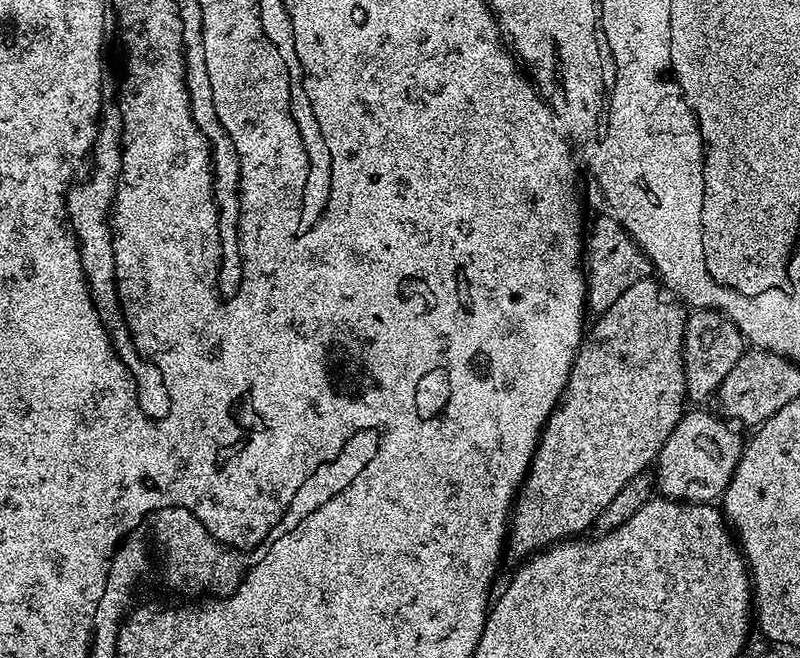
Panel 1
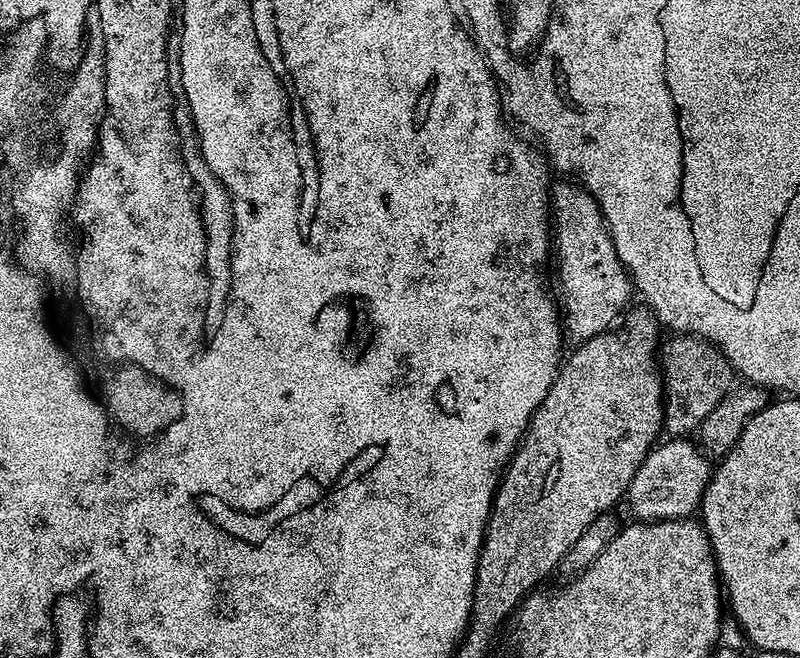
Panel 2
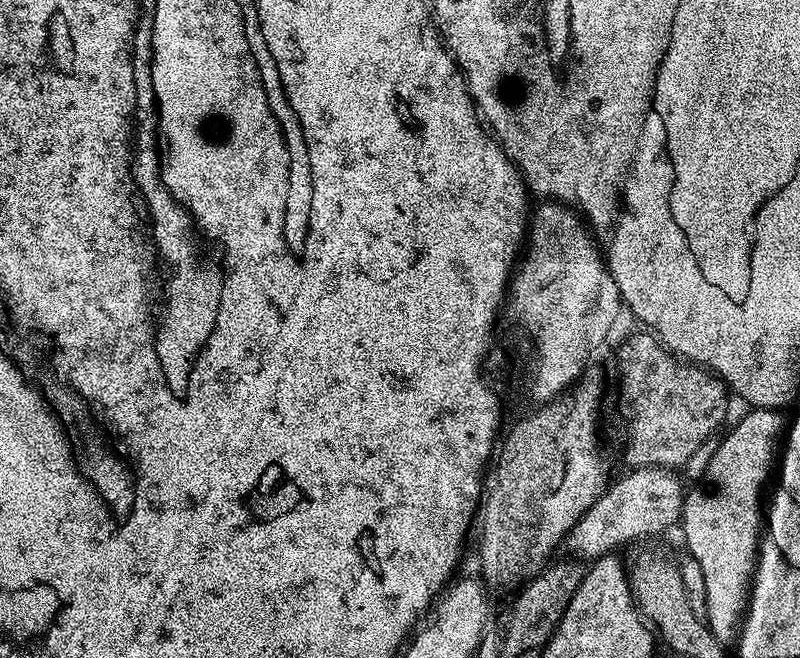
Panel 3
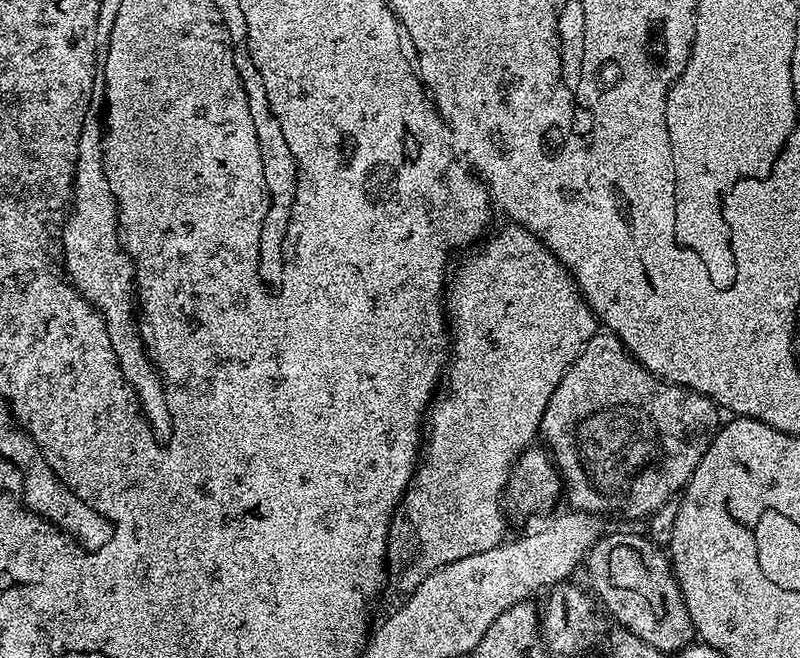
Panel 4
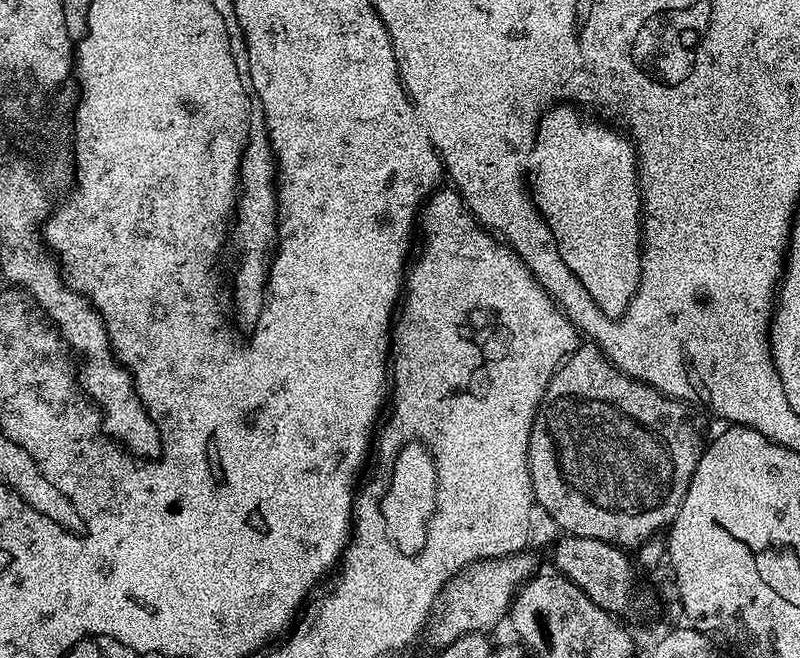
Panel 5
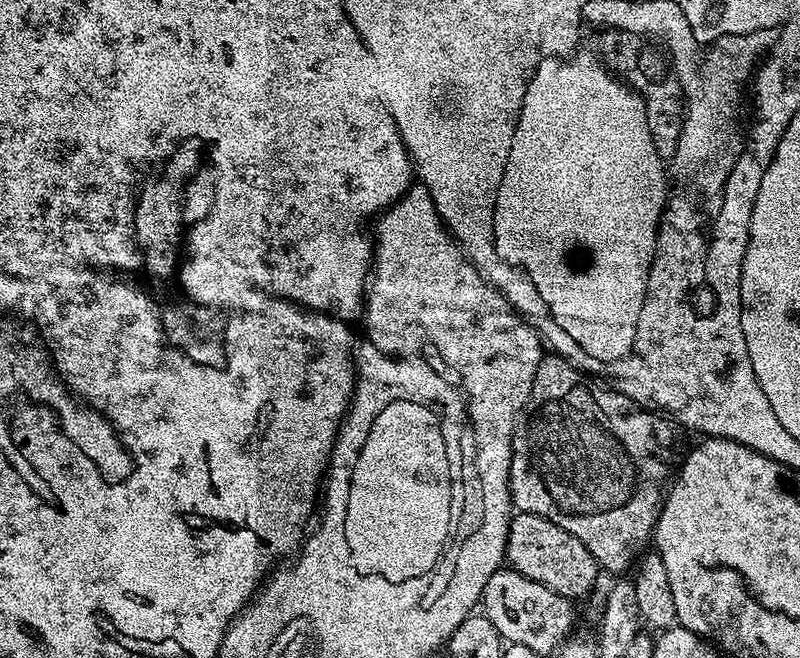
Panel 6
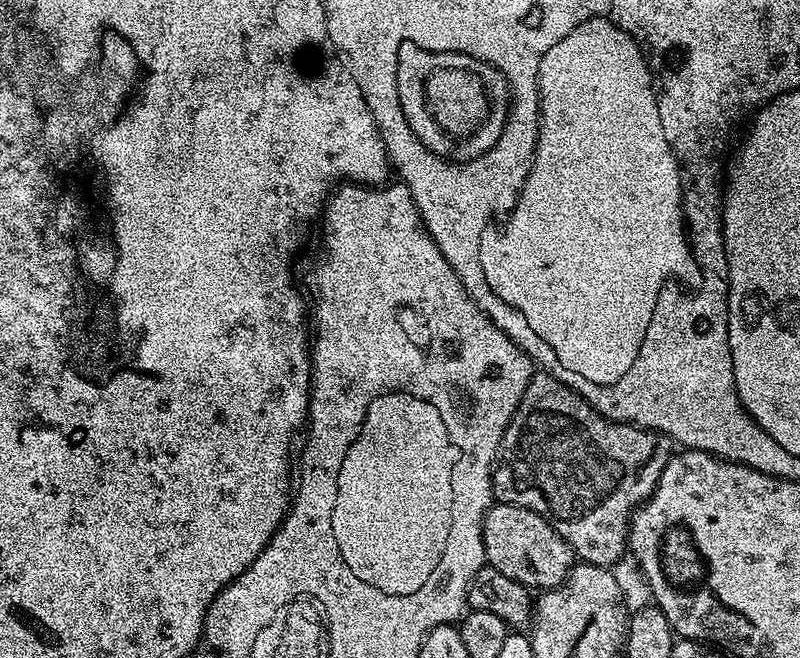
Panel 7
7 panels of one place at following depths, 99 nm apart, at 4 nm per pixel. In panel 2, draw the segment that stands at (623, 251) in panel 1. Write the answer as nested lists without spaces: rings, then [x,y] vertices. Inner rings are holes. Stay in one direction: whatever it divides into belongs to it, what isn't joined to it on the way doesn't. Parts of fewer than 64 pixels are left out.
[[[560,178],[557,184],[555,181],[551,185],[550,204],[554,209],[554,264],[556,260],[560,267],[556,276],[560,279],[558,304],[562,309],[562,328],[567,335],[569,332],[573,336],[573,341],[583,342],[609,331],[621,319],[620,311],[627,306],[628,299],[634,296],[632,278],[614,250],[604,215],[600,213],[600,203],[588,193],[587,188],[571,179]]]

